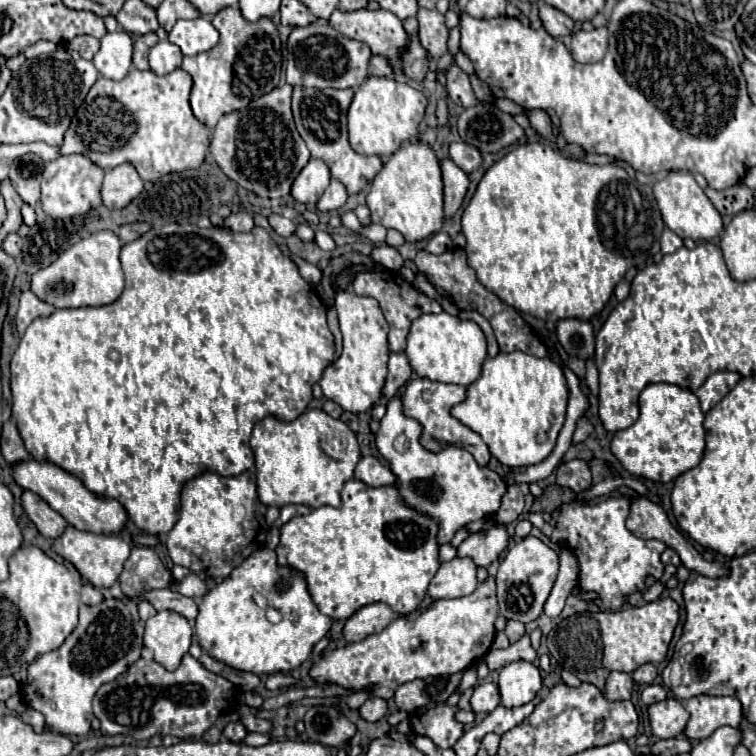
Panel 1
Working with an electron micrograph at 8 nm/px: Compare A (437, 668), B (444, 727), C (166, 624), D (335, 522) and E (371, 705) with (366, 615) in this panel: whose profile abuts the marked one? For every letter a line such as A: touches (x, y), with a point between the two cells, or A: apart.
A: touches (372, 633)
B: apart
C: apart
D: touches (369, 604)
E: apart

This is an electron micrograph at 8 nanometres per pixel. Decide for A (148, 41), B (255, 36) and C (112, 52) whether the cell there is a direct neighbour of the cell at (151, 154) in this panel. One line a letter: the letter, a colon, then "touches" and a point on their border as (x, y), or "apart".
A: touches (140, 69)
B: touches (189, 102)
C: touches (115, 80)

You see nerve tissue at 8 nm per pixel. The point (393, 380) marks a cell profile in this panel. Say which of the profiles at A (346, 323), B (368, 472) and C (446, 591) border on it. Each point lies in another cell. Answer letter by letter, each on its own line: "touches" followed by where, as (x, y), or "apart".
A: touches (387, 373)
B: apart
C: apart

